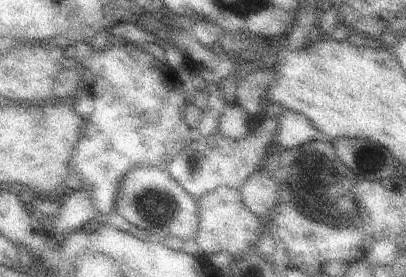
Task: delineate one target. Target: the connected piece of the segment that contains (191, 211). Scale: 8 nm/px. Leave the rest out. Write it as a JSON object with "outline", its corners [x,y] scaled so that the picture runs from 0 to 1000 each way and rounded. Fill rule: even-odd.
{"outline":[[[347,599],[323,606],[308,621],[293,693],[288,693],[288,744],[283,765],[308,787],[323,816],[372,845],[377,859],[406,866],[406,859],[446,859],[451,874],[475,874],[480,830],[485,830],[485,736],[480,722],[451,693],[451,679],[421,650],[411,614],[382,606],[382,599]]]}

